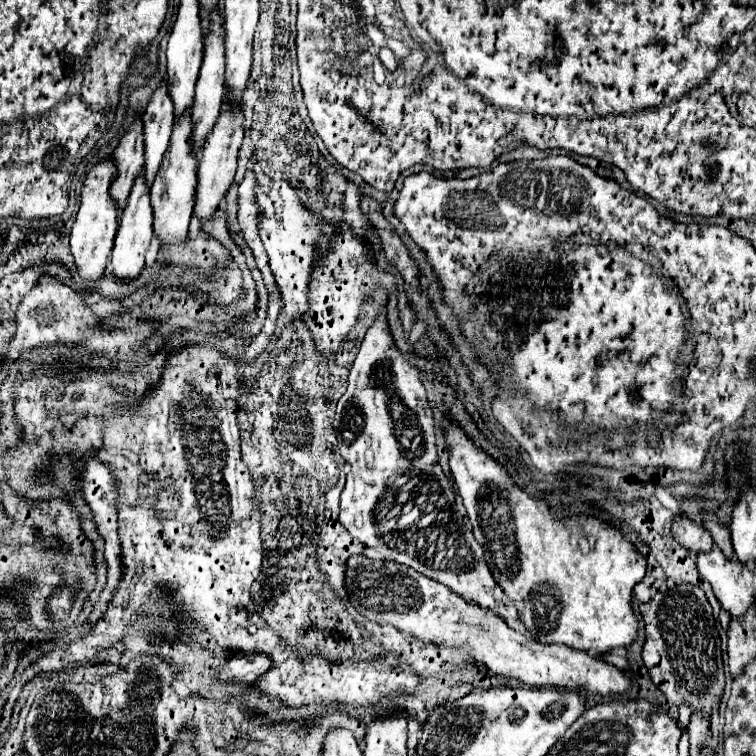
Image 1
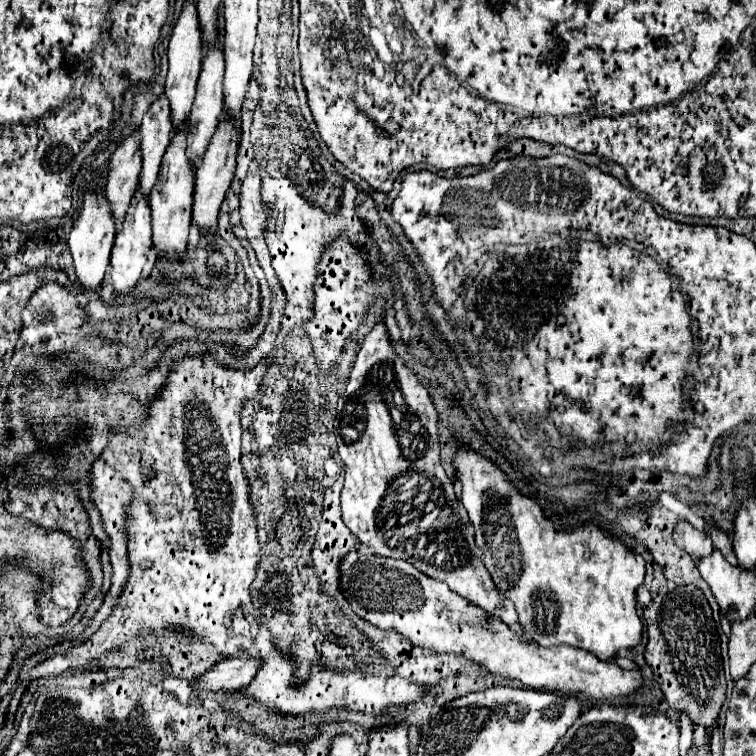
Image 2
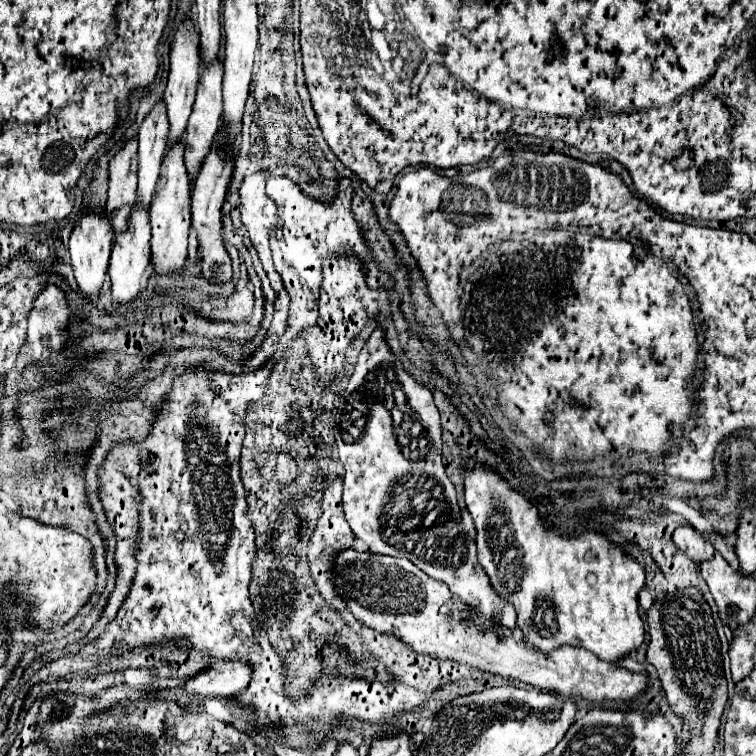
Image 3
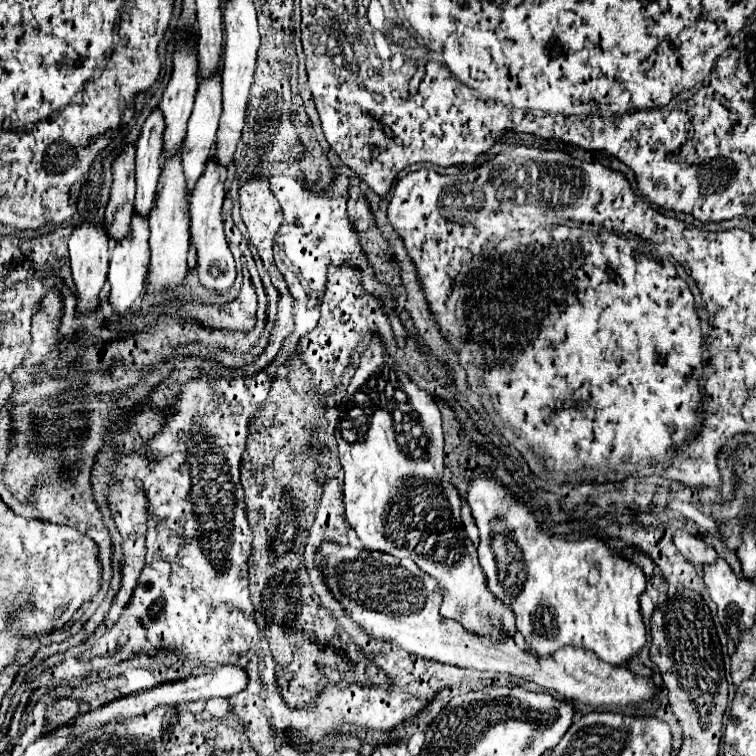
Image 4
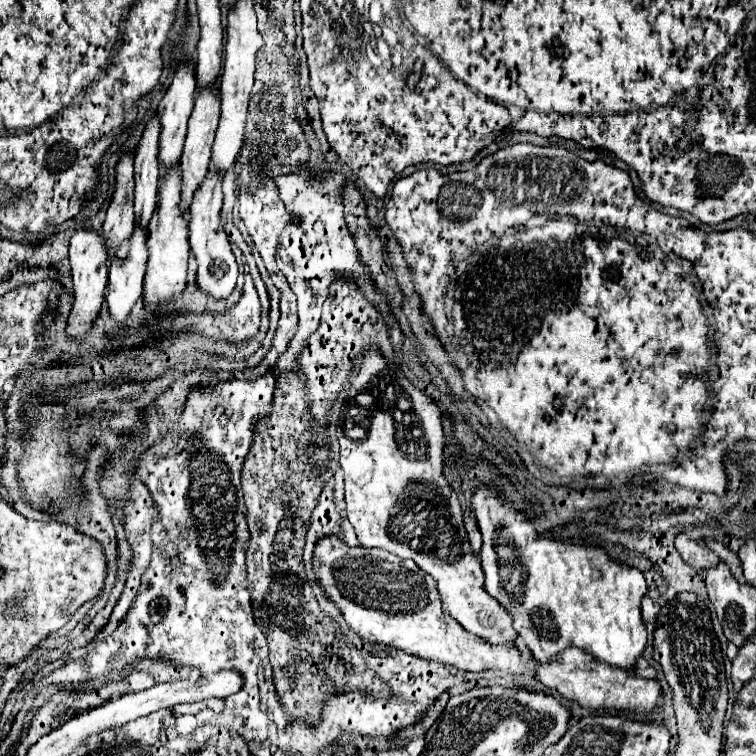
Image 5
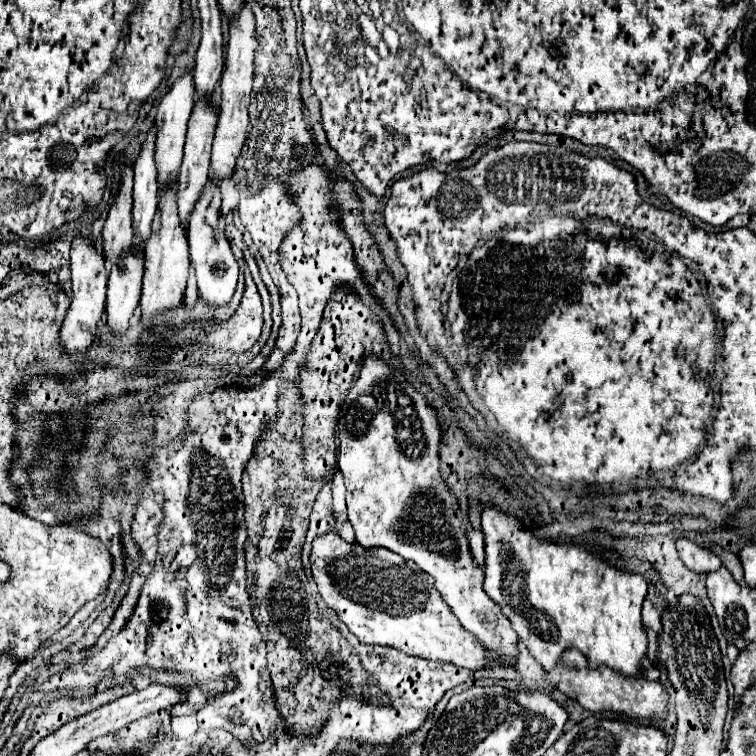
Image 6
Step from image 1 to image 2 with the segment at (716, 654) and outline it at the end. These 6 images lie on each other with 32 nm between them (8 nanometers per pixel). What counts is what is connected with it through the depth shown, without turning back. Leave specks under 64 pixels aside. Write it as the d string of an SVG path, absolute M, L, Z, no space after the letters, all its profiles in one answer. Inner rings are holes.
M680 586L664 596L656 596L644 610L644 620L648 626L648 644L644 652L646 664L654 668L656 682L668 704L676 712L686 712L692 724L702 724L706 728L704 748L710 748L710 738L726 700L720 638L712 620L710 604L696 586Z

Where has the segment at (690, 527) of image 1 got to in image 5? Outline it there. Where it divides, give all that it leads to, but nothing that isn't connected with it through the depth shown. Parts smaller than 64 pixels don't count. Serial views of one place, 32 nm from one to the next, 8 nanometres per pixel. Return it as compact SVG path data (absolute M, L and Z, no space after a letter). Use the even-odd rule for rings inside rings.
M686 534L676 536L676 550L680 552L682 560L688 566L696 568L698 572L708 570L708 568L716 568L716 564L720 562L720 558L706 544L690 540Z

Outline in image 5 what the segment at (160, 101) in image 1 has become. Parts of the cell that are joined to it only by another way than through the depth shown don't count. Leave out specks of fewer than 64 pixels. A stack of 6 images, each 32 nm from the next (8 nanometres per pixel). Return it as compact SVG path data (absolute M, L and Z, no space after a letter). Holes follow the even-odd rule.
M154 116L144 130L144 136L138 146L138 154L134 158L134 216L136 224L148 232L148 224L152 220L152 212L156 210L156 194L158 194L158 134L160 134L160 124L158 118Z

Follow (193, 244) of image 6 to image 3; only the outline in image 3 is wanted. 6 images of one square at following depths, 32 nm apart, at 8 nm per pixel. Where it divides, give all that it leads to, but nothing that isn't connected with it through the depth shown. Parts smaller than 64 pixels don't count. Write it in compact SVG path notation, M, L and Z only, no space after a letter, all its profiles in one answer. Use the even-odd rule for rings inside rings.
M216 136L214 146L210 150L210 154L204 160L204 166L194 182L192 188L192 228L196 230L198 236L198 252L200 252L200 266L202 266L202 278L208 284L228 284L232 282L232 258L224 246L224 238L222 238L222 202L226 196L226 188L228 182L232 178L232 160L220 160L220 146L222 140L220 136Z

